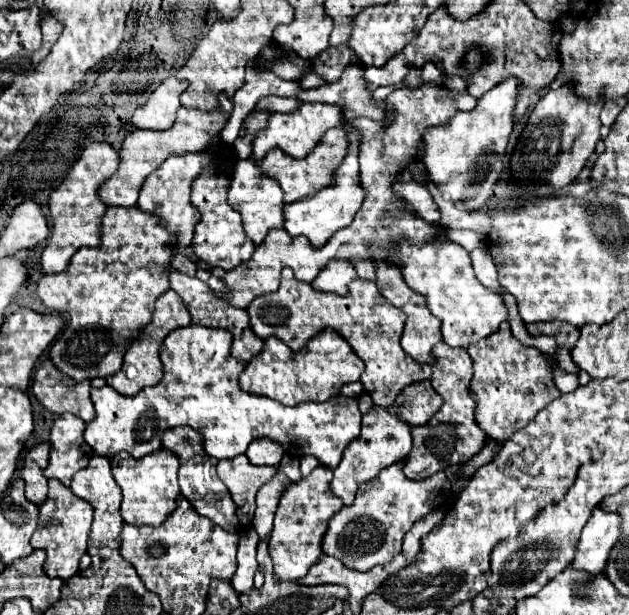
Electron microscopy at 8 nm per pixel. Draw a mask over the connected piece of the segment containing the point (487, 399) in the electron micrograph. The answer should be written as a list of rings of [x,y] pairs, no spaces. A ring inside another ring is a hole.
[[[503,323],[497,333],[469,345],[469,355],[473,359],[471,393],[477,401],[475,419],[485,431],[487,439],[497,443],[503,443],[509,439],[509,435],[523,429],[529,419],[533,419],[545,405],[561,395],[553,381],[553,363],[567,373],[579,373],[579,367],[571,361],[571,351],[565,345],[559,345],[553,359],[549,359],[539,349],[519,343],[509,331],[507,323]]]

